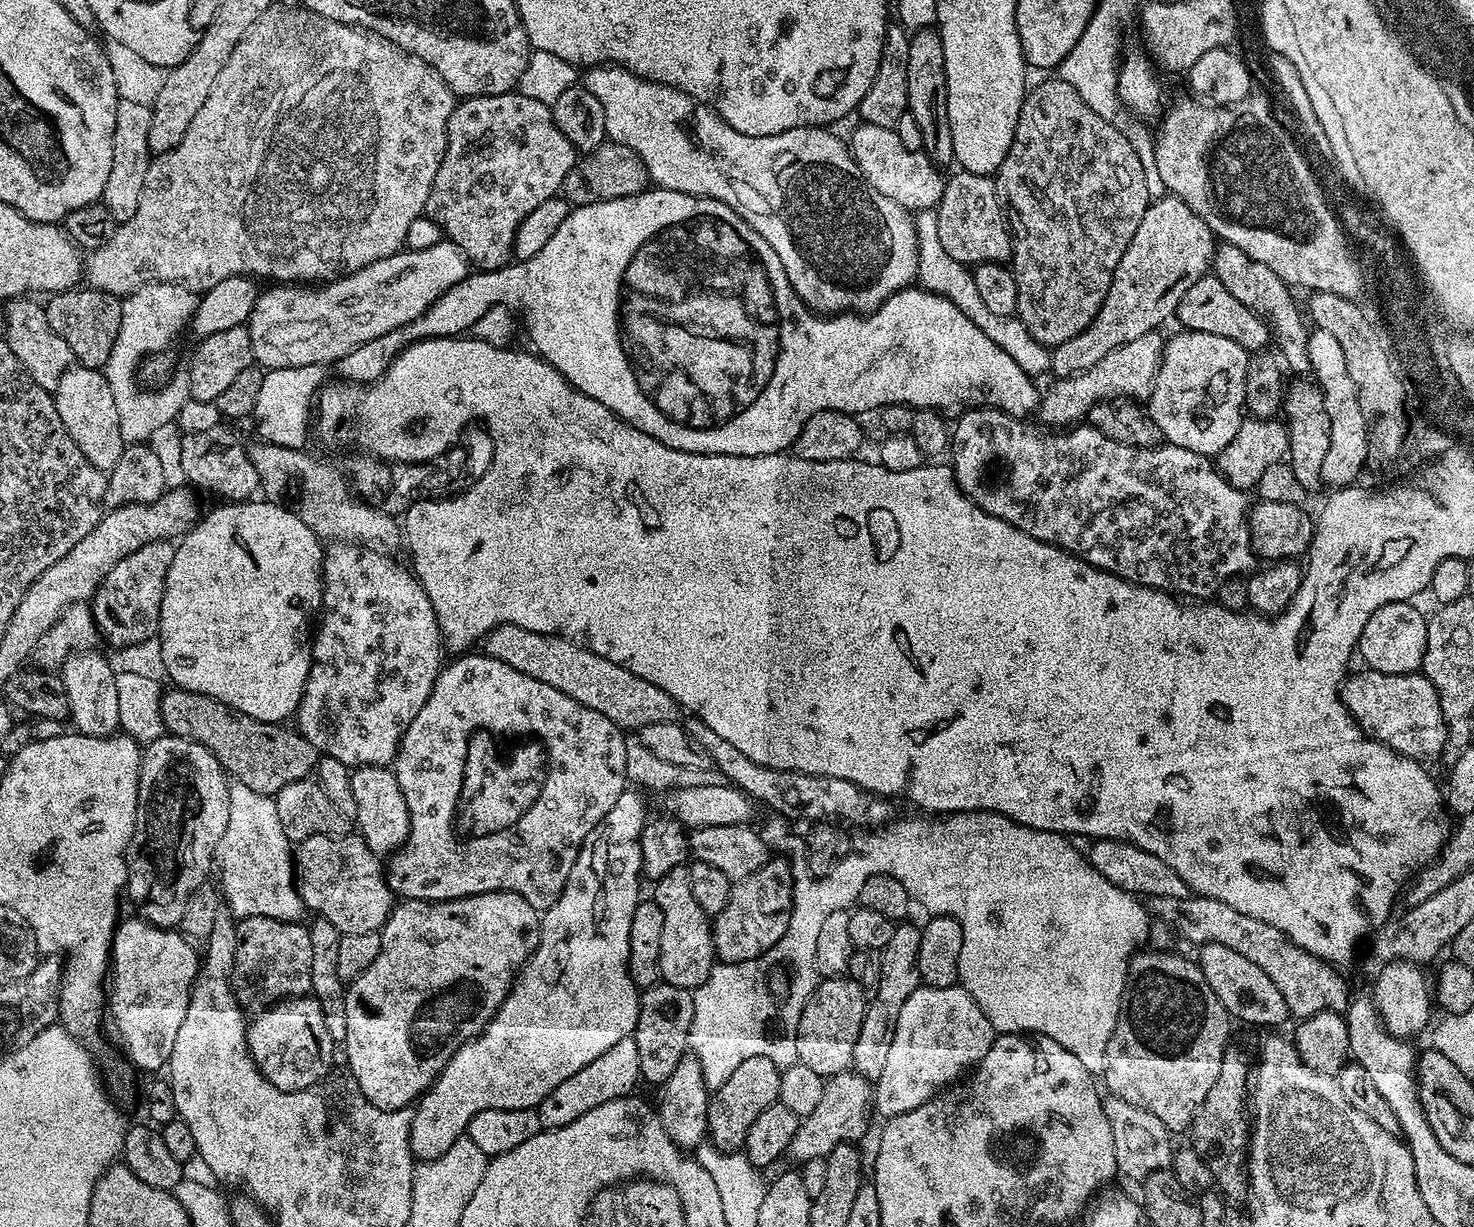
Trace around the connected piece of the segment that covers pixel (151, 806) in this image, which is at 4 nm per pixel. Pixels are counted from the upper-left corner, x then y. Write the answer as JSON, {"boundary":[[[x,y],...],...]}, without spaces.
{"boundary":[[[165,734],[156,737],[154,742],[150,742],[143,749],[140,757],[140,773],[138,774],[138,806],[136,807],[134,834],[128,843],[128,851],[124,853],[124,864],[128,868],[126,896],[127,899],[129,896],[140,907],[140,912],[138,912],[139,919],[146,920],[149,924],[153,924],[159,928],[169,930],[175,929],[182,922],[182,916],[186,911],[186,904],[189,902],[190,896],[206,884],[208,871],[210,873],[213,871],[216,847],[226,830],[226,822],[228,821],[229,783],[229,777],[226,775],[223,766],[218,762],[218,758],[214,758],[214,754],[210,750],[206,750],[206,746],[202,746],[193,740]]]}

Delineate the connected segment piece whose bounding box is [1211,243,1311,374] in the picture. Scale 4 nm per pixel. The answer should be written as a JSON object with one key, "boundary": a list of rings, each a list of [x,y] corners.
{"boundary":[[[1221,243],[1217,247],[1216,255],[1212,258],[1211,271],[1218,278],[1218,282],[1222,282],[1222,286],[1226,286],[1230,294],[1234,294],[1234,298],[1238,298],[1255,316],[1259,316],[1268,325],[1275,343],[1276,340],[1280,343],[1278,356],[1286,365],[1287,371],[1296,372],[1292,374],[1307,373],[1311,369],[1308,353],[1310,324],[1301,305],[1300,308],[1296,305],[1290,285],[1282,278],[1278,278],[1278,274],[1274,274],[1270,266],[1265,266],[1262,262],[1254,262],[1254,258],[1246,254],[1246,250],[1238,250],[1238,246],[1233,244]]]}

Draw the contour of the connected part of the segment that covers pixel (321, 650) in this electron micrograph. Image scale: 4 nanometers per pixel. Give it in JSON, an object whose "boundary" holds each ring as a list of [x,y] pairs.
{"boundary":[[[337,540],[329,543],[324,548],[324,599],[322,601],[322,611],[319,613],[320,629],[315,629],[312,646],[312,665],[310,674],[306,678],[304,693],[300,699],[299,706],[294,713],[295,727],[301,736],[305,736],[317,750],[317,753],[325,756],[338,758],[338,762],[349,766],[359,766],[362,764],[383,764],[391,765],[396,758],[396,750],[400,746],[400,739],[404,736],[404,731],[414,722],[414,714],[422,710],[426,698],[436,681],[442,667],[440,652],[442,653],[442,641],[440,639],[440,627],[434,614],[434,606],[426,594],[426,590],[416,579],[411,567],[399,564],[396,560],[387,560],[383,556],[383,551],[372,546],[365,546],[360,542],[350,540]]]}

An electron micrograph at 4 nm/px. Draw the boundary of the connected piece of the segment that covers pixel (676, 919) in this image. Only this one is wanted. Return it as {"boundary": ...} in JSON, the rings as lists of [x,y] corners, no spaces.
{"boundary":[[[687,867],[670,870],[661,880],[655,881],[654,899],[662,910],[662,950],[660,951],[660,979],[670,986],[694,990],[706,982],[710,970],[717,963],[716,947],[712,941],[712,920],[698,906],[690,890]]]}

